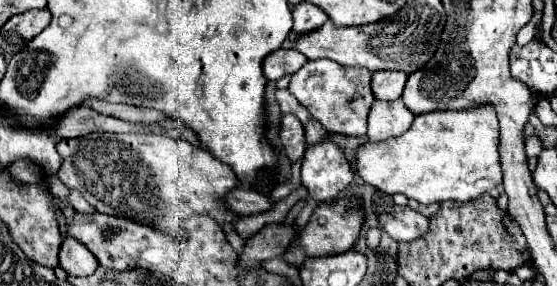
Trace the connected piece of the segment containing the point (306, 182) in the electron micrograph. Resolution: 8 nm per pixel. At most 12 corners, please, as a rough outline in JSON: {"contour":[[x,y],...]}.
{"contour":[[339,146],[305,150],[301,186],[327,202],[353,182]]}

